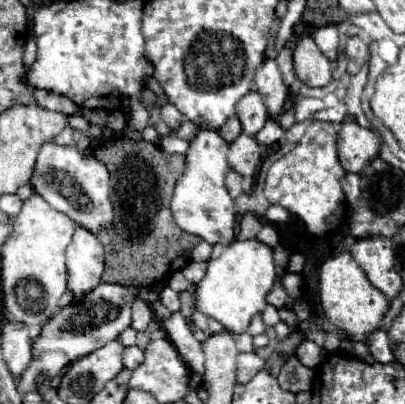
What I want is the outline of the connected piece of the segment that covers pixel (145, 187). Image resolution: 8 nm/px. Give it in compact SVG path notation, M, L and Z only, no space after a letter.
M120 138L110 142L98 150L98 158L108 166L112 176L112 204L114 204L114 224L110 230L98 234L98 240L106 252L106 270L102 280L120 284L120 286L154 286L176 270L182 270L190 262L192 248L200 242L198 236L186 234L180 230L170 214L170 200L174 194L174 184L182 176L184 156L182 154L166 154L156 144L146 140L128 140Z

